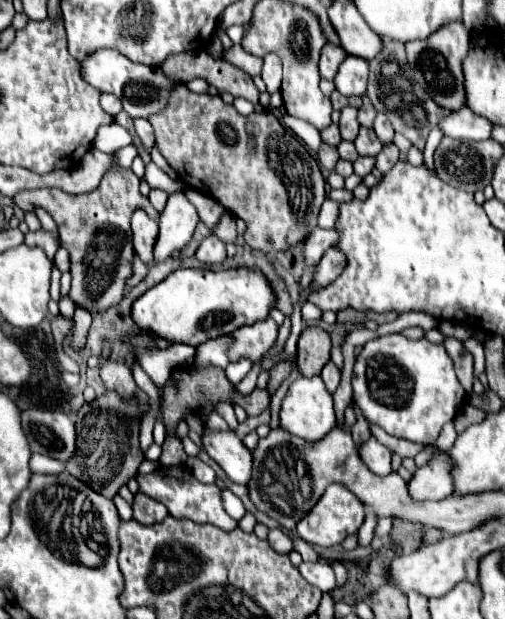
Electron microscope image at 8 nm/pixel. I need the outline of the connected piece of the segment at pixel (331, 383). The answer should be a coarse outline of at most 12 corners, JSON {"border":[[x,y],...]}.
{"border":[[332,361],[324,365],[320,377],[330,393],[340,383],[340,371]]}

